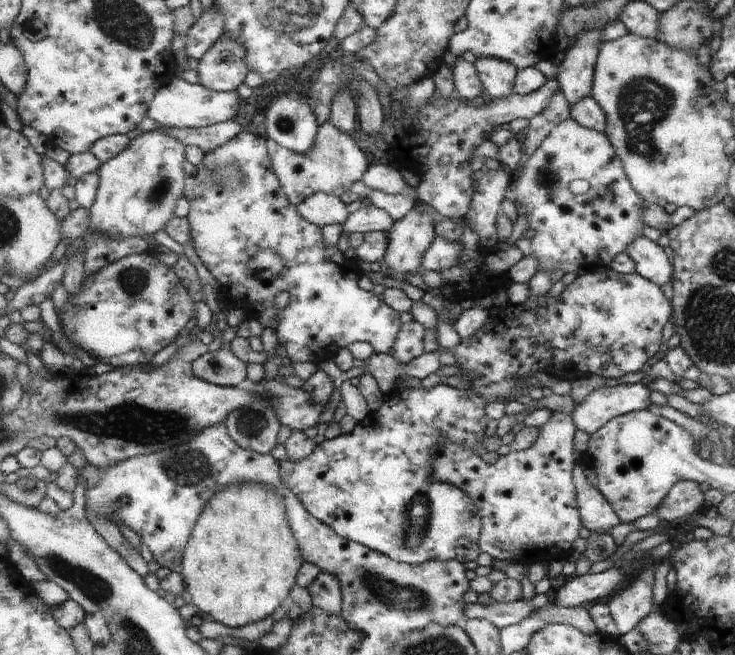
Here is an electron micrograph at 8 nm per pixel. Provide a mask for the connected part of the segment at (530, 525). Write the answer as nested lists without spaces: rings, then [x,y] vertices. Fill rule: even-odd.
[[[554,413],[549,423],[541,429],[541,435],[535,445],[528,450],[513,453],[510,452],[506,456],[501,456],[496,464],[488,464],[479,454],[459,445],[455,442],[454,437],[439,435],[437,444],[433,448],[428,449],[428,464],[433,466],[433,478],[431,480],[445,480],[445,482],[453,482],[457,486],[461,486],[461,490],[465,490],[467,494],[471,494],[471,500],[481,506],[480,513],[482,518],[482,531],[479,537],[482,552],[487,552],[491,558],[501,562],[506,560],[508,563],[520,563],[524,566],[530,566],[535,563],[549,564],[553,560],[559,558],[570,559],[573,556],[573,544],[575,540],[581,536],[581,528],[584,527],[584,522],[581,518],[580,503],[577,502],[577,488],[574,478],[575,462],[579,456],[575,456],[575,432],[580,432],[573,426],[573,418],[569,414]]]

